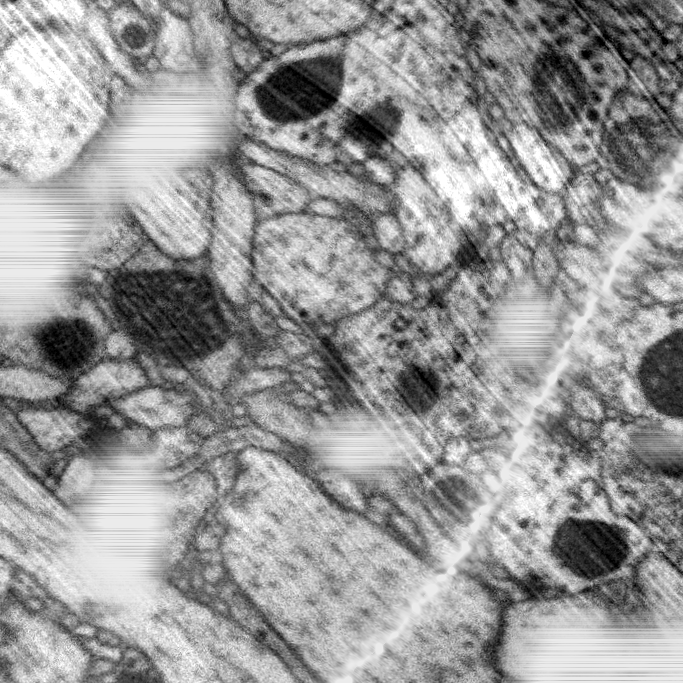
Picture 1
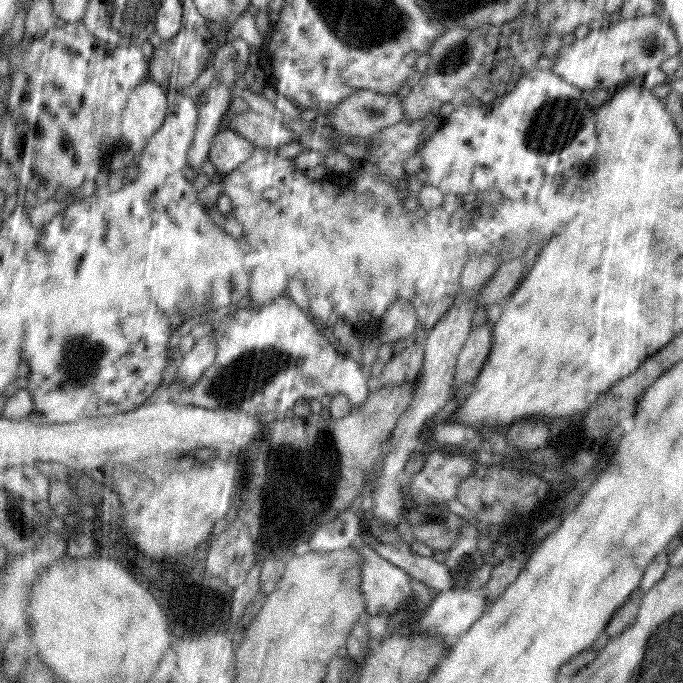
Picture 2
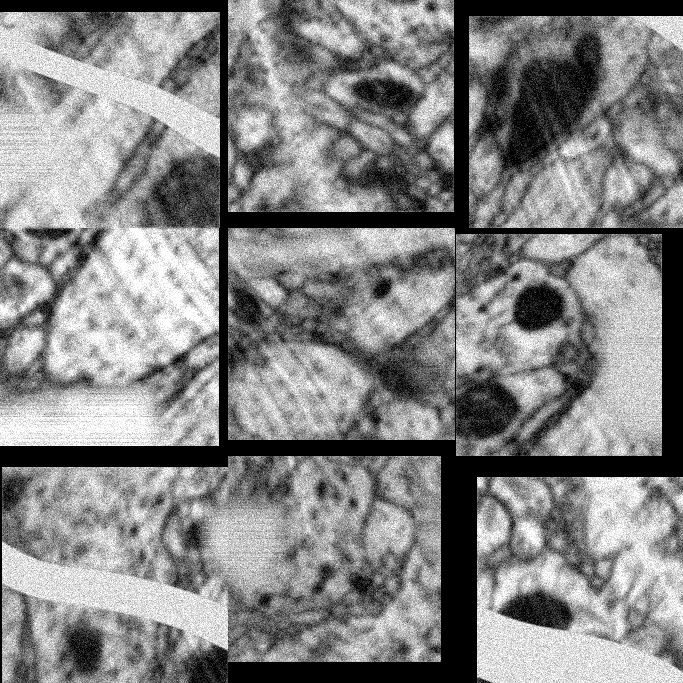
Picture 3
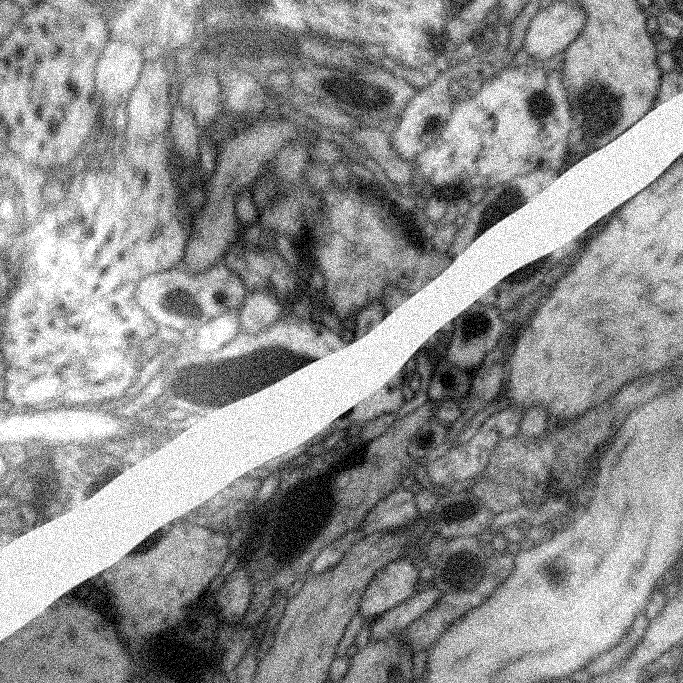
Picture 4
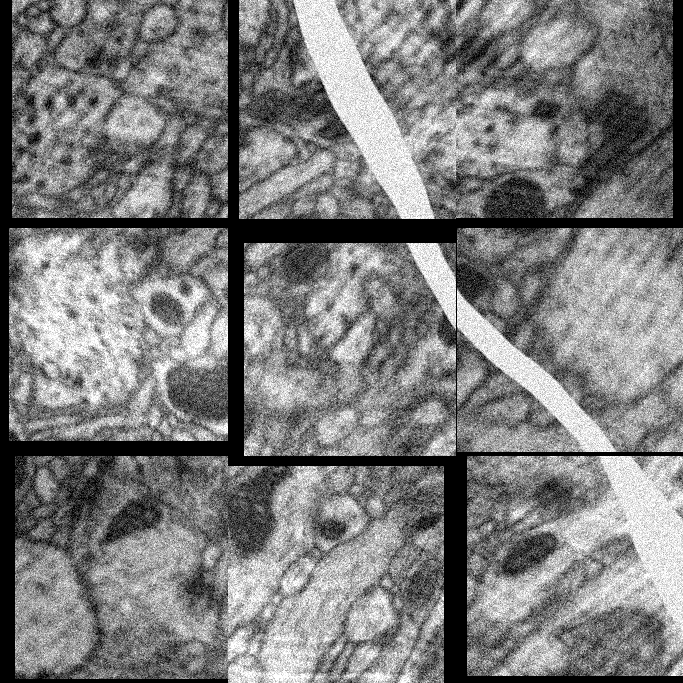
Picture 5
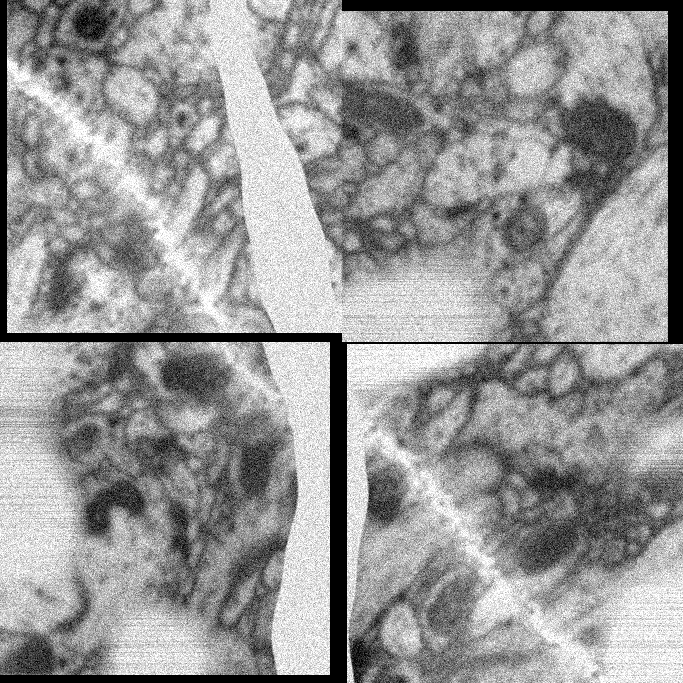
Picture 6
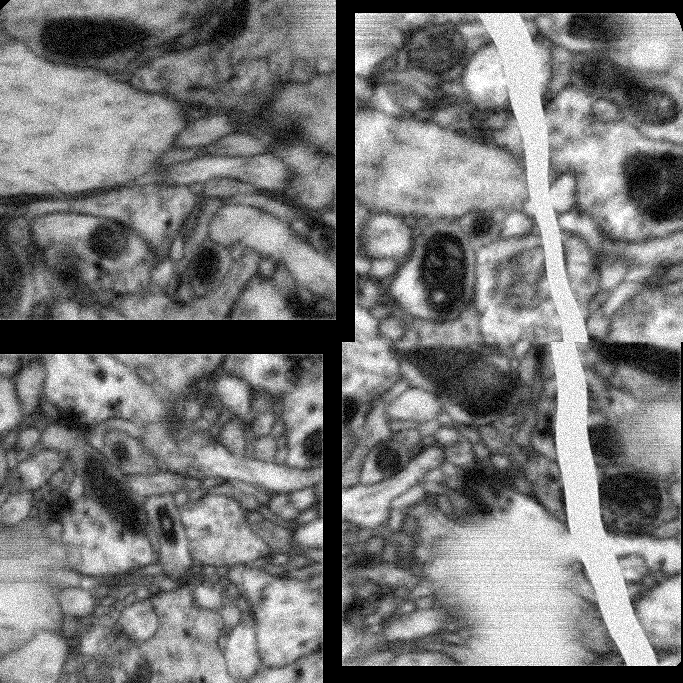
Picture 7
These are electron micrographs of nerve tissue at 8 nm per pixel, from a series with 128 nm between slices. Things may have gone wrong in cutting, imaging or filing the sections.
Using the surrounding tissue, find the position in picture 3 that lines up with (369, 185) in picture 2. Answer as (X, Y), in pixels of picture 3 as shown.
(397, 174)

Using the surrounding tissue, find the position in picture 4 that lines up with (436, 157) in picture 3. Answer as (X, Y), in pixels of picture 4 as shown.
(428, 165)

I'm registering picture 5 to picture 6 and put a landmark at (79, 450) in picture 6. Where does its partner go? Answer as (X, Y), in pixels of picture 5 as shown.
(118, 471)

